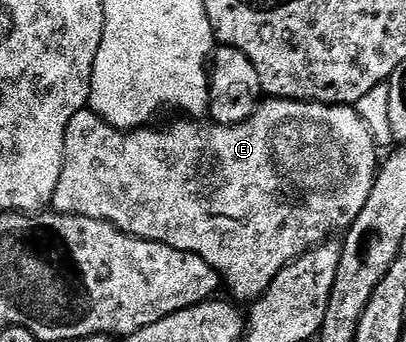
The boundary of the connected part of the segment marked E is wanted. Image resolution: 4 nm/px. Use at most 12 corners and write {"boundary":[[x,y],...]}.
{"boundary":[[352,105],[67,123],[54,213],[199,255],[252,303],[352,227]]}

